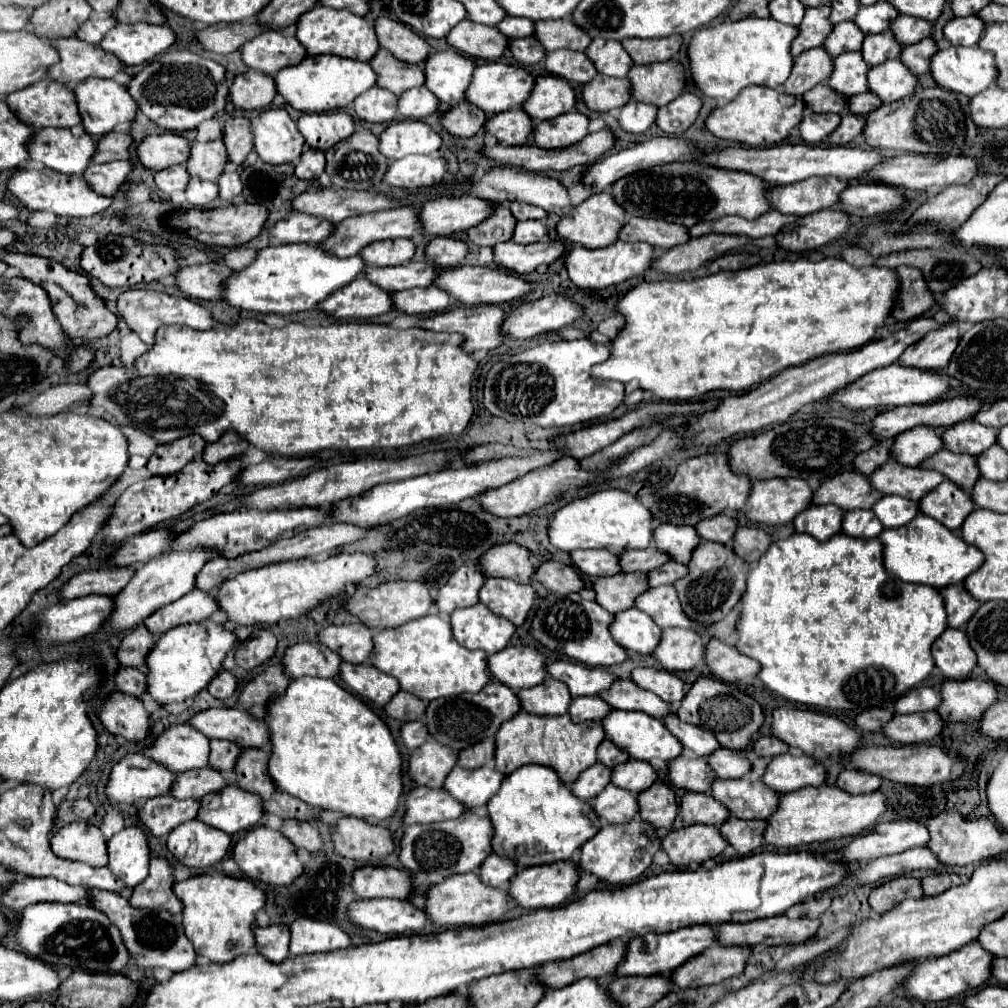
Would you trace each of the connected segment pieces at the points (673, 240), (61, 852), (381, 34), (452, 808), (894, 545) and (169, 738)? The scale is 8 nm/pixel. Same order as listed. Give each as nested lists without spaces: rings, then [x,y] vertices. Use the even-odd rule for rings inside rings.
[[[630,218],[618,232],[618,240],[622,242],[646,242],[660,250],[684,244],[688,238],[688,230],[682,228],[682,224],[650,218]]]
[[[78,820],[60,828],[50,840],[50,846],[58,858],[86,862],[94,868],[106,866],[108,862],[106,840],[100,828],[84,820]]]
[[[376,18],[374,30],[380,48],[386,48],[398,56],[398,60],[420,64],[428,56],[428,42],[420,38],[412,28],[390,18]]]
[[[416,786],[406,794],[406,812],[402,824],[432,824],[458,818],[464,812],[462,804],[450,798],[444,790]]]
[[[924,514],[914,518],[910,524],[904,524],[902,528],[884,530],[878,538],[884,548],[882,554],[886,572],[902,582],[926,584],[932,588],[960,584],[968,574],[978,570],[984,560],[982,552],[976,546],[966,544],[958,534],[950,532],[946,526]]]
[[[178,724],[166,728],[148,748],[142,748],[140,752],[146,758],[170,768],[170,772],[180,774],[186,770],[204,768],[210,746],[208,738],[190,724]]]

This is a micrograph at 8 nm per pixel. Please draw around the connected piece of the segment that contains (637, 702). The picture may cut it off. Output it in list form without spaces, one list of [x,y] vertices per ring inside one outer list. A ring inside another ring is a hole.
[[[616,680],[606,692],[598,696],[616,710],[638,710],[654,718],[662,718],[668,714],[668,704],[664,700],[648,690],[638,688],[632,680]]]

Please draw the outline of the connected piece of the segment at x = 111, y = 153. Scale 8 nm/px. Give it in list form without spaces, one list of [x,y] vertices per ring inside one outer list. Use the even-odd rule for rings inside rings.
[[[131,123],[125,126],[118,126],[114,132],[110,132],[108,136],[98,138],[98,148],[92,156],[92,164],[104,164],[104,162],[112,162],[112,160],[128,160],[128,148],[130,148]]]

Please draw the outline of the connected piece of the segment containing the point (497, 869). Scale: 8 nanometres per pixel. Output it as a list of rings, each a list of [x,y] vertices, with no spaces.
[[[490,854],[478,870],[478,876],[484,884],[494,886],[494,888],[502,888],[502,890],[508,888],[508,880],[514,874],[516,874],[516,864],[506,858],[500,858],[496,854]]]

